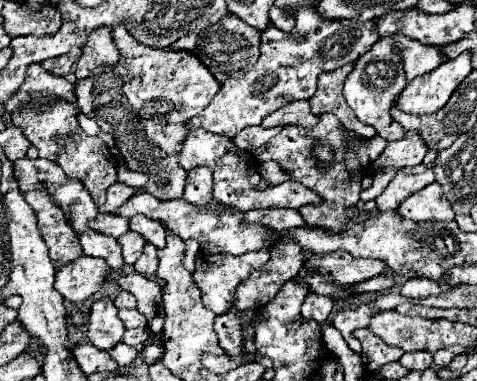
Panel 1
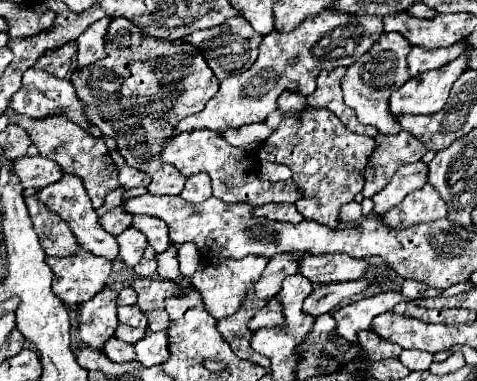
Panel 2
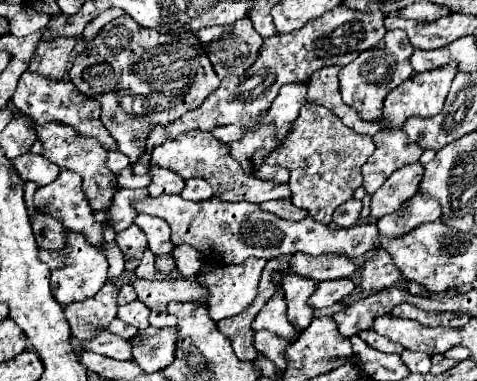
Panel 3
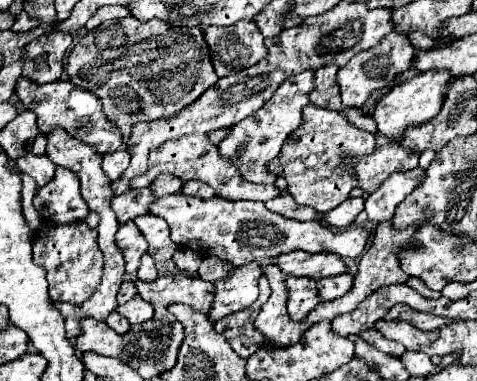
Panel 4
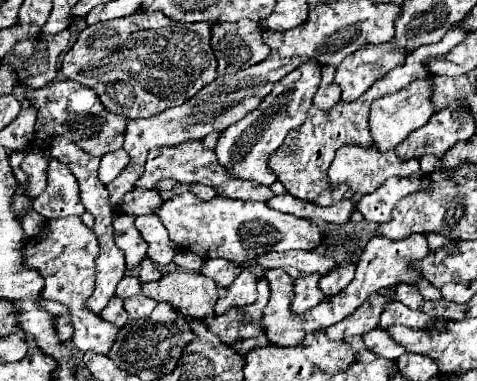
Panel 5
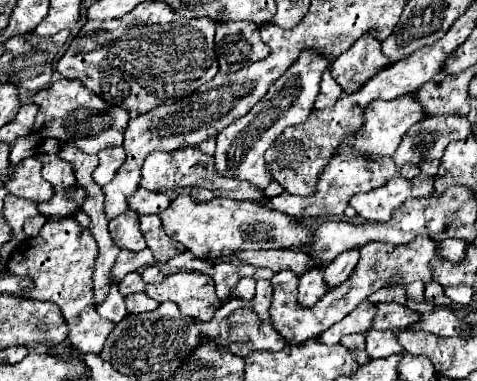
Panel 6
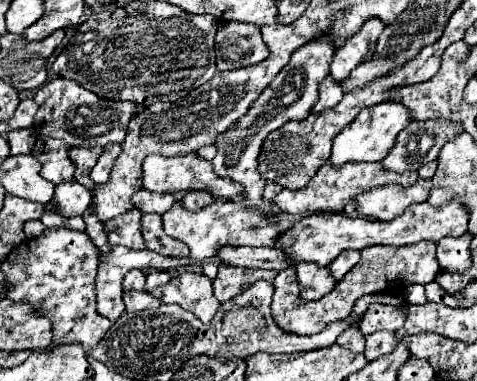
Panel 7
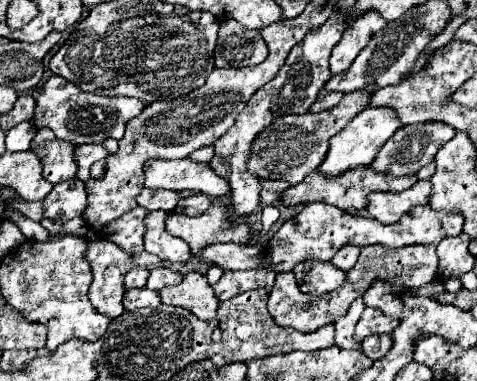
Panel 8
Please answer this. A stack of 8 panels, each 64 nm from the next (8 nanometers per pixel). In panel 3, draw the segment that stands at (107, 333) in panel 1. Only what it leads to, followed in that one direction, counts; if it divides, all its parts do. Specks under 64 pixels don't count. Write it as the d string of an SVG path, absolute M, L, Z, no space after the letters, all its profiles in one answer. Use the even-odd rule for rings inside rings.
M106 282L94 298L66 306L72 336L78 340L92 340L98 330L108 330L110 322L116 318L116 296L118 288Z

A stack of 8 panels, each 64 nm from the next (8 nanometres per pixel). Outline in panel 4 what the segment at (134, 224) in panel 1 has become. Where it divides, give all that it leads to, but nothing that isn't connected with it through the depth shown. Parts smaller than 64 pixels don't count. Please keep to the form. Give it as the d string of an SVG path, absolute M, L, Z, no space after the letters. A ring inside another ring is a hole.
M142 214L134 220L134 224L140 228L140 232L146 236L148 242L148 254L156 262L166 262L176 252L176 244L172 244L168 236L168 224L152 214Z

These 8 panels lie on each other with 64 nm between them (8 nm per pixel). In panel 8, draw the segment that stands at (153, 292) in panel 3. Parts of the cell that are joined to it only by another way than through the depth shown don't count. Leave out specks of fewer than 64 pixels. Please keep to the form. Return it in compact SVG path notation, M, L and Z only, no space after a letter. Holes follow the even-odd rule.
M190 272L182 278L180 284L162 288L158 294L160 294L160 300L164 304L182 306L182 308L190 310L192 314L196 314L200 320L208 322L216 316L218 300L216 300L214 290L208 284L204 274Z

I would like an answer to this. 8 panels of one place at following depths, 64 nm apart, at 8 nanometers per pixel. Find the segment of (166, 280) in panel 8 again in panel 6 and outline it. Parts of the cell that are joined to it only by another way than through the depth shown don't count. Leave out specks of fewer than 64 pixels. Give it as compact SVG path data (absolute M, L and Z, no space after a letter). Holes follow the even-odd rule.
M146 266L144 272L142 272L142 280L146 284L156 284L156 282L164 280L164 272L158 266Z

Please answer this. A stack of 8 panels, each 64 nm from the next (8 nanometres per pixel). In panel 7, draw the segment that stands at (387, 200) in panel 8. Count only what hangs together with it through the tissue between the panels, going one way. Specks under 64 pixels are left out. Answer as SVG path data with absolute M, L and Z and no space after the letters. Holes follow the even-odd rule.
M418 178L416 184L412 186L398 186L398 184L380 186L376 190L368 190L356 196L356 210L364 218L388 222L400 216L400 212L404 212L408 204L428 200L430 188L432 188L432 182L424 178Z

